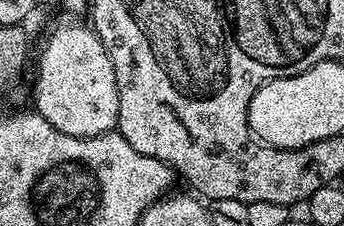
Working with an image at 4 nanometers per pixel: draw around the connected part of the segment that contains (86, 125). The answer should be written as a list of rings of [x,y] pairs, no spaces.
[[[90,25],[63,26],[43,46],[39,54],[39,67],[35,70],[34,109],[53,128],[78,138],[92,138],[112,133],[119,125],[119,101],[117,100],[117,80],[113,72],[113,60],[105,52],[103,41]]]

